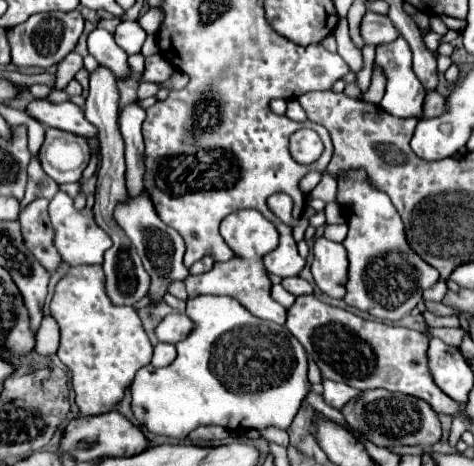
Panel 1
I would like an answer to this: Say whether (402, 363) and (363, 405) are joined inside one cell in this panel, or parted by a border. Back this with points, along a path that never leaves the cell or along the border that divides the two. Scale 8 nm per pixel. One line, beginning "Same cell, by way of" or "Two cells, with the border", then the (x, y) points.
Two cells, with the border (361, 391), (383, 388), (392, 392), (409, 394), (428, 402), (431, 409), (434, 409), (435, 413), (439, 413)

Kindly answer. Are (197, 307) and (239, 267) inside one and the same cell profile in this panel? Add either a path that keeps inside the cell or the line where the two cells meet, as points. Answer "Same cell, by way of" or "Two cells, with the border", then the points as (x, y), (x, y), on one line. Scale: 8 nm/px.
Two cells, with the border (187, 297), (201, 295), (231, 296), (238, 300), (242, 306), (245, 306), (246, 310), (249, 310), (254, 316), (284, 325)

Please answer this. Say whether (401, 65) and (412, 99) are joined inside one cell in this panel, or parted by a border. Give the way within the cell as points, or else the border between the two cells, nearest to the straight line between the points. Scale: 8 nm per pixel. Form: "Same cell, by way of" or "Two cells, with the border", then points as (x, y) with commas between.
Same cell, by way of (401, 82)

